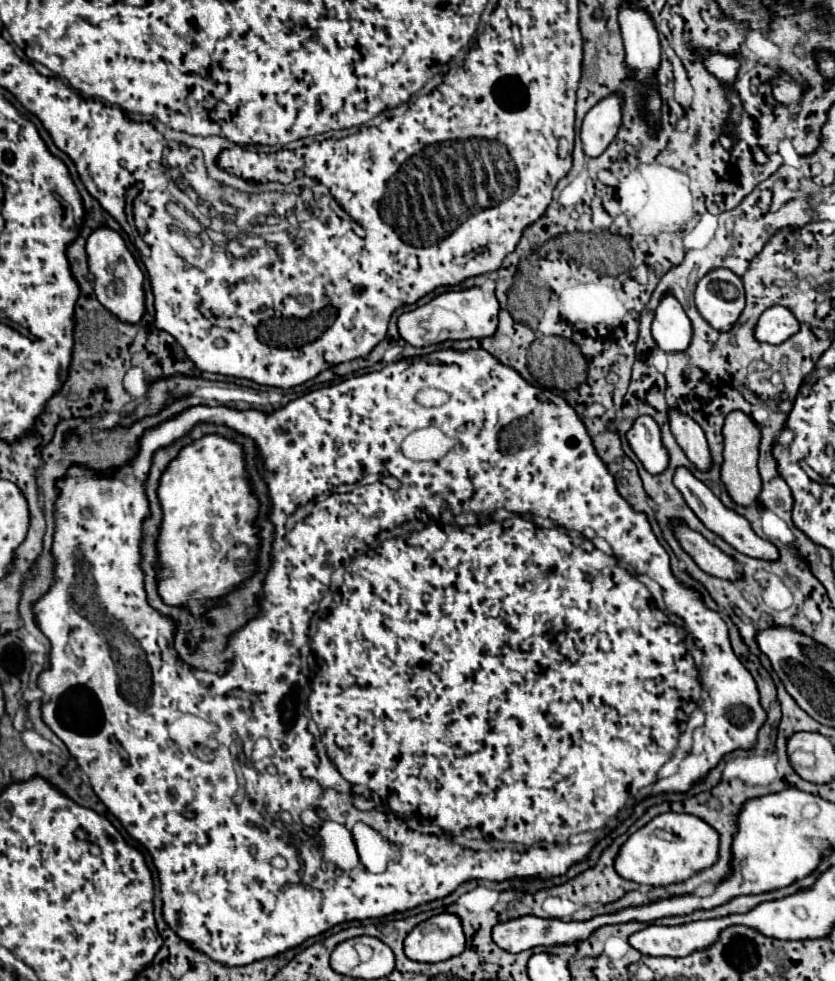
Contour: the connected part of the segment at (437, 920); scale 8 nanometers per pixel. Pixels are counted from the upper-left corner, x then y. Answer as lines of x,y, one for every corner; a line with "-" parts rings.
439,913
423,921
405,937
405,955
413,961
437,963
459,955
463,949
463,925
453,913

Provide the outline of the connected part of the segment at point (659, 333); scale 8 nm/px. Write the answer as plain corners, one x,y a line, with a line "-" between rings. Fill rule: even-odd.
669,291
661,297
653,317
653,339
663,351
685,351
691,341
691,323
681,303

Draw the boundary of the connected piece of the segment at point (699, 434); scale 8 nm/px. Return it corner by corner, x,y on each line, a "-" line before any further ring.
669,407
669,425
671,425
671,433
675,435
677,443
681,445
681,449
685,451
689,461
697,469
703,469
703,471
709,469
711,455
709,455
705,433
701,431
699,423
689,419
689,415
681,415
681,411
677,411
677,407

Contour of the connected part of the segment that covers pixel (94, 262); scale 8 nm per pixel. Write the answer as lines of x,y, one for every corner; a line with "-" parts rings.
97,227
91,231
87,245
87,261
89,271
93,273
93,289
99,299
99,303
109,309
113,315
117,315
123,321
139,323
139,319
145,313
145,293
143,293
143,273
129,253
123,237
113,231
111,227

